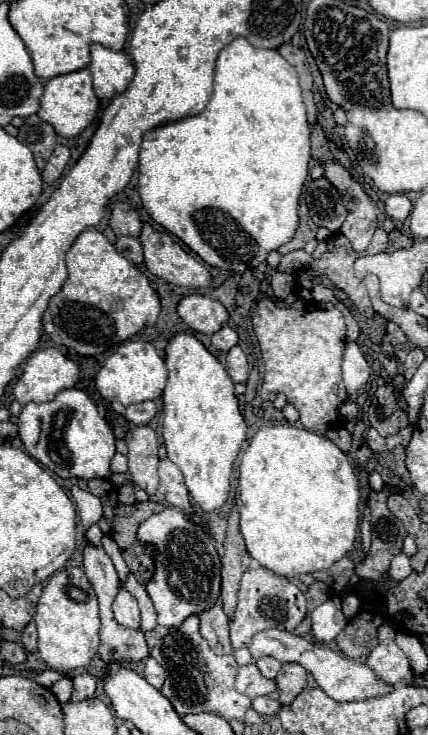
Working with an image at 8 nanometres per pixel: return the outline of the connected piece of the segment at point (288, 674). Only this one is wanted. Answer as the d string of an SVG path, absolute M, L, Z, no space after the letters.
M283 663L279 675L275 677L279 687L279 701L281 705L291 703L307 685L307 671L297 663Z

